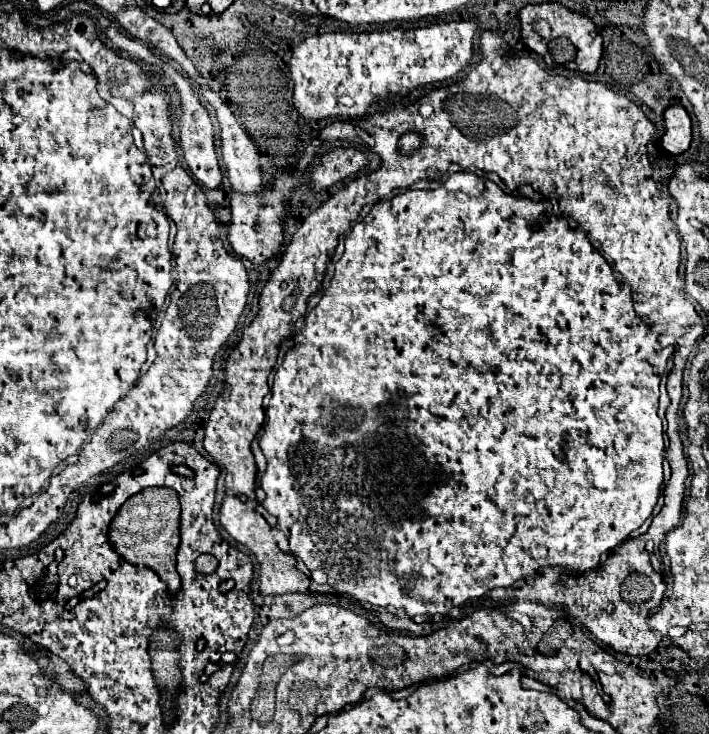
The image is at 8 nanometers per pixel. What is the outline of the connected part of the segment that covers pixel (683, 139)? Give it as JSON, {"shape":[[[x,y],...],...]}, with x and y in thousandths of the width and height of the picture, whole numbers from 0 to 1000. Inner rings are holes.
{"shape":[[[951,142],[939,147],[937,166],[939,166],[939,183],[934,185],[934,202],[948,213],[968,207],[976,193],[976,163],[965,150],[965,144]]]}

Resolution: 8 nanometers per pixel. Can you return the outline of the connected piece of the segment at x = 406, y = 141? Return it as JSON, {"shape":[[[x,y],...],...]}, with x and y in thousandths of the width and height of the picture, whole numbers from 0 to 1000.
{"shape":[[[577,178],[568,185],[566,185],[563,191],[563,203],[568,210],[583,208],[587,202],[587,180]]]}

